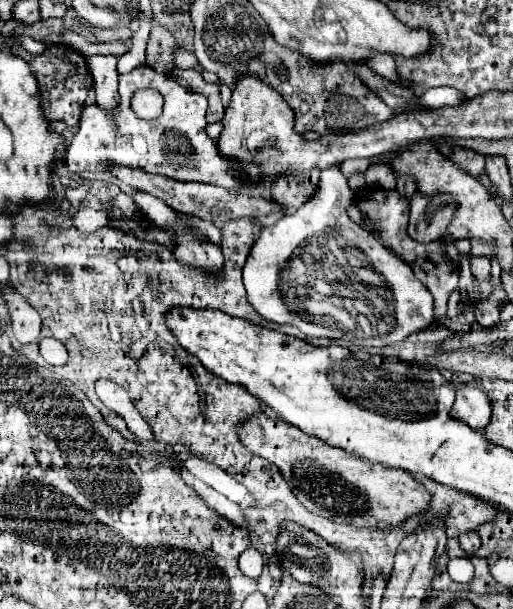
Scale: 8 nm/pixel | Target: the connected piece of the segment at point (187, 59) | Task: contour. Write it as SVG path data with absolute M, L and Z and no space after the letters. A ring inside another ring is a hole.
M176 48L176 50L174 50L174 66L180 68L180 70L196 68L196 66L198 66L198 58L196 58L192 52L184 50L184 48Z

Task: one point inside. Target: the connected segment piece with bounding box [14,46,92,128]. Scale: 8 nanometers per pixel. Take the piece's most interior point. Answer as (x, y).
(63, 80)

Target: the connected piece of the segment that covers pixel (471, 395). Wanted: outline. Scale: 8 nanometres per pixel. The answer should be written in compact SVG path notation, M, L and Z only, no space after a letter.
M462 384L456 388L456 402L450 412L452 416L474 430L482 430L490 420L490 412L490 400L480 388L474 388L472 384Z

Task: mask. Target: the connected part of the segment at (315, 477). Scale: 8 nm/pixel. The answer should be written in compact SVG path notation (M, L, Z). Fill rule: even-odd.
M254 414L244 420L238 428L238 438L252 454L266 458L280 468L296 498L310 512L332 522L384 528L400 524L408 516L422 514L428 508L430 496L426 488L404 470L386 468L384 464L350 456L348 452L342 452L342 448L312 438L282 420L270 420L266 414Z

